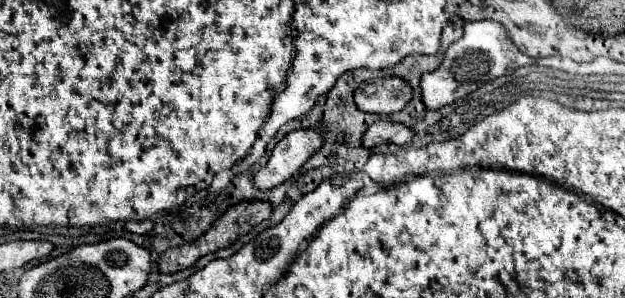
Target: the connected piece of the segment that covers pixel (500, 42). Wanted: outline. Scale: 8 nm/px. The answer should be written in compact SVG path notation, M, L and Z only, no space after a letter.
M491 20L467 22L463 38L453 42L447 48L441 66L437 70L421 76L421 100L423 100L425 108L439 110L439 108L453 104L455 100L465 98L467 94L475 92L485 82L499 78L499 76L507 74L509 70L517 70L517 68L529 66L529 64L535 64L535 60L517 50L517 46L509 40L509 36L501 24L491 22Z

